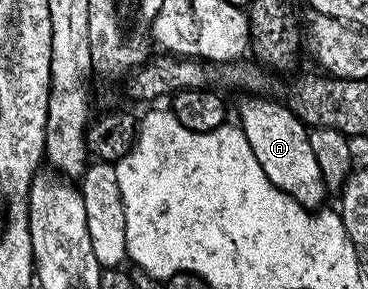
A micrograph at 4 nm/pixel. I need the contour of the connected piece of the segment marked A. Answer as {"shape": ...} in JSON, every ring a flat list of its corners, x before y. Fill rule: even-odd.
{"shape":[[246,95,241,99,237,124,248,139,248,147,252,147,252,155,256,155,256,163,264,167,264,175,268,175,276,188,299,201,305,209,317,210,325,202,322,200,328,196,328,190,320,163,316,163,316,155,312,155,308,126,281,100,266,95]]}

